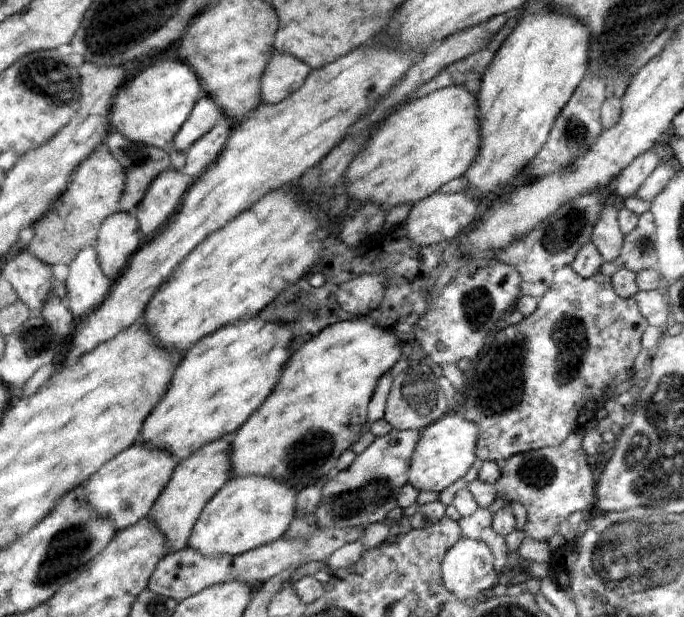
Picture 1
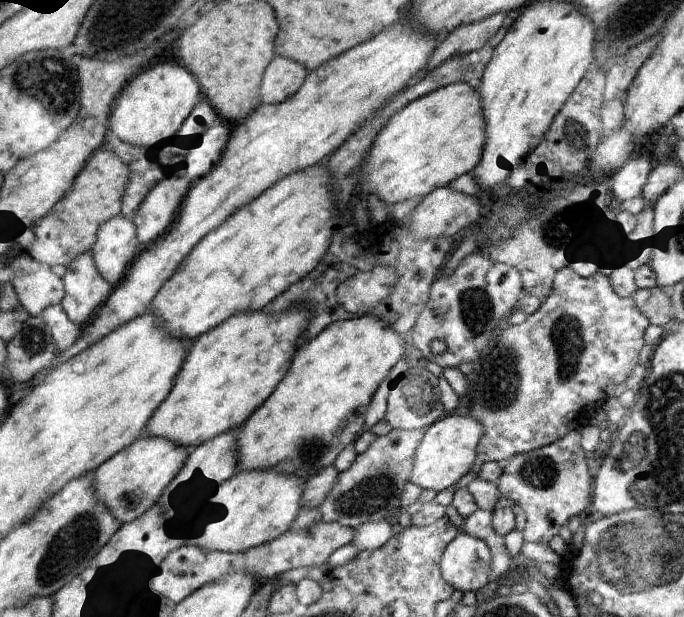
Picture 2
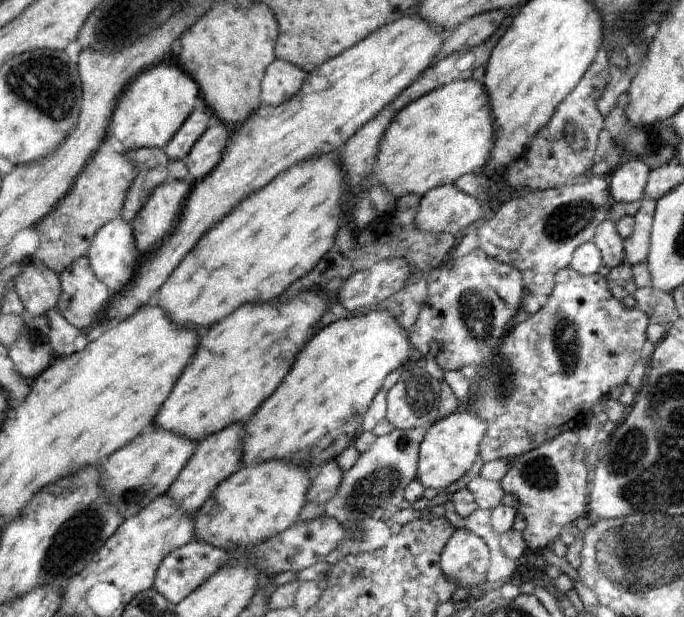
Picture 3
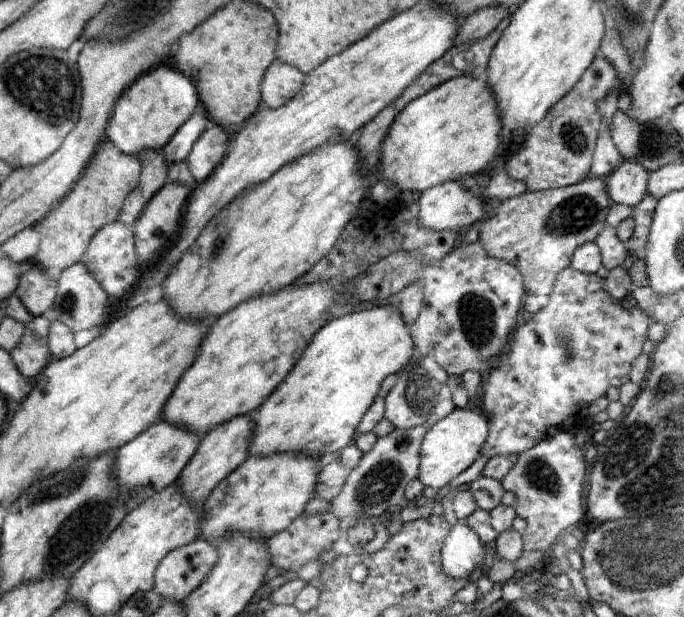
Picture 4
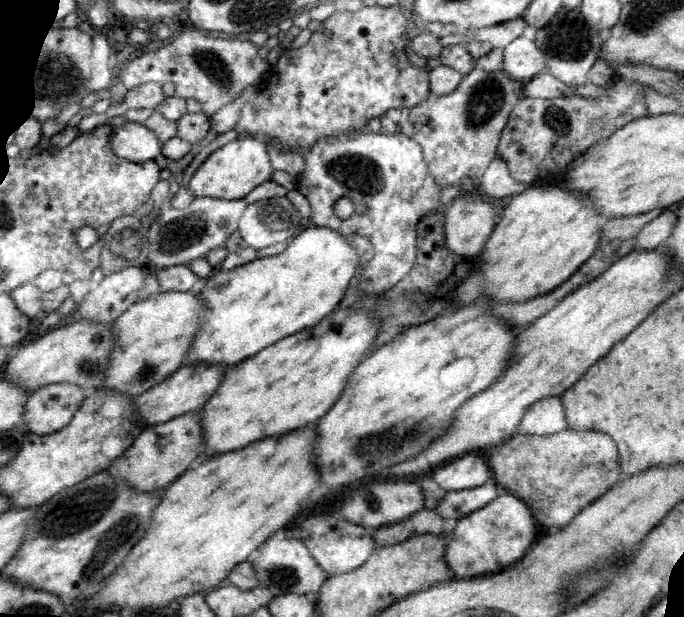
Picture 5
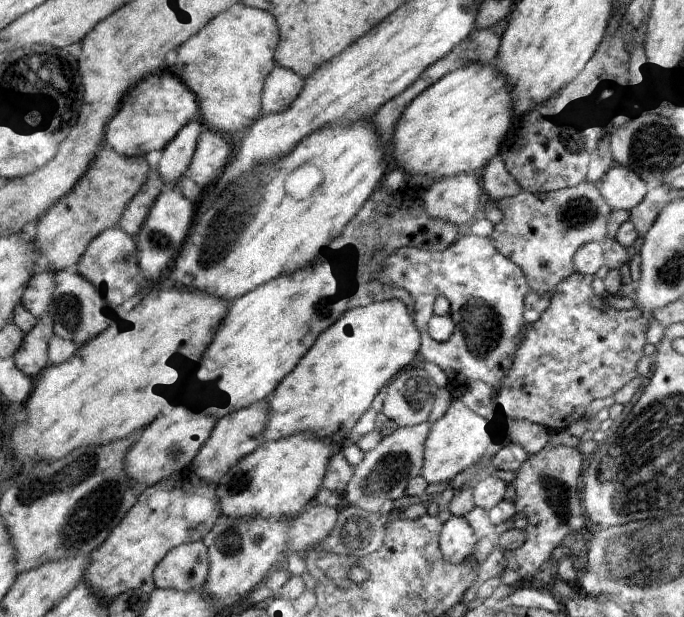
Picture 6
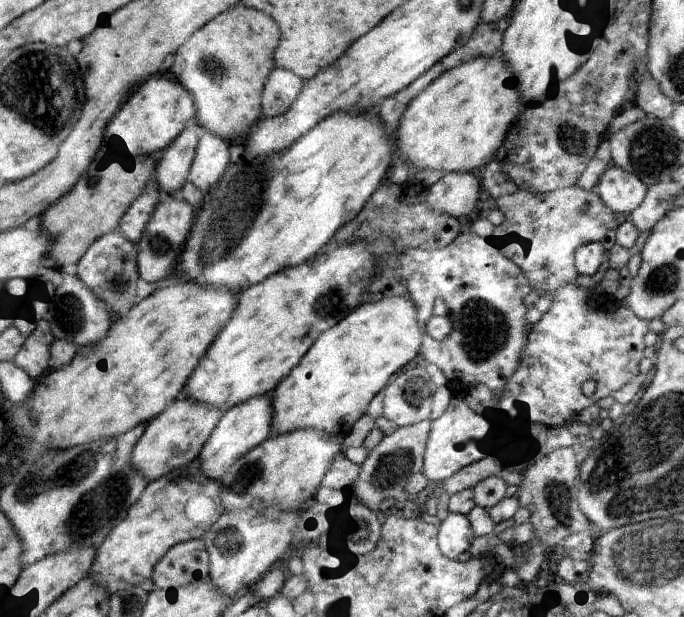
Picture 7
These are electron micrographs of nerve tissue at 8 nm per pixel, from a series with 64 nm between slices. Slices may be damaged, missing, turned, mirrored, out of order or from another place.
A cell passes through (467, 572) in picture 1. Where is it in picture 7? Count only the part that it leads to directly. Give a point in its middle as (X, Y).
(455, 536)

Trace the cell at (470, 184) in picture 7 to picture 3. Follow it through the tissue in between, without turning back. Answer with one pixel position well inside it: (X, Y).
(446, 210)

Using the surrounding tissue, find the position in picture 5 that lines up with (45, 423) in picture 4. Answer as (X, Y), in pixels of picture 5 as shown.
(165, 573)

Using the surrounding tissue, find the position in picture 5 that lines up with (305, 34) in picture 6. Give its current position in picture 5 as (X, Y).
(601, 404)

